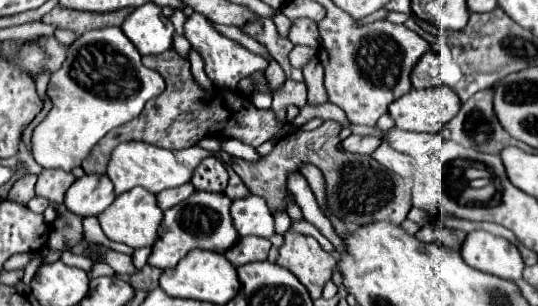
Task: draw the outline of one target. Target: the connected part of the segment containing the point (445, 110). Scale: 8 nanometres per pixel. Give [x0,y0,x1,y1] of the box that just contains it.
[388,86,460,132]

